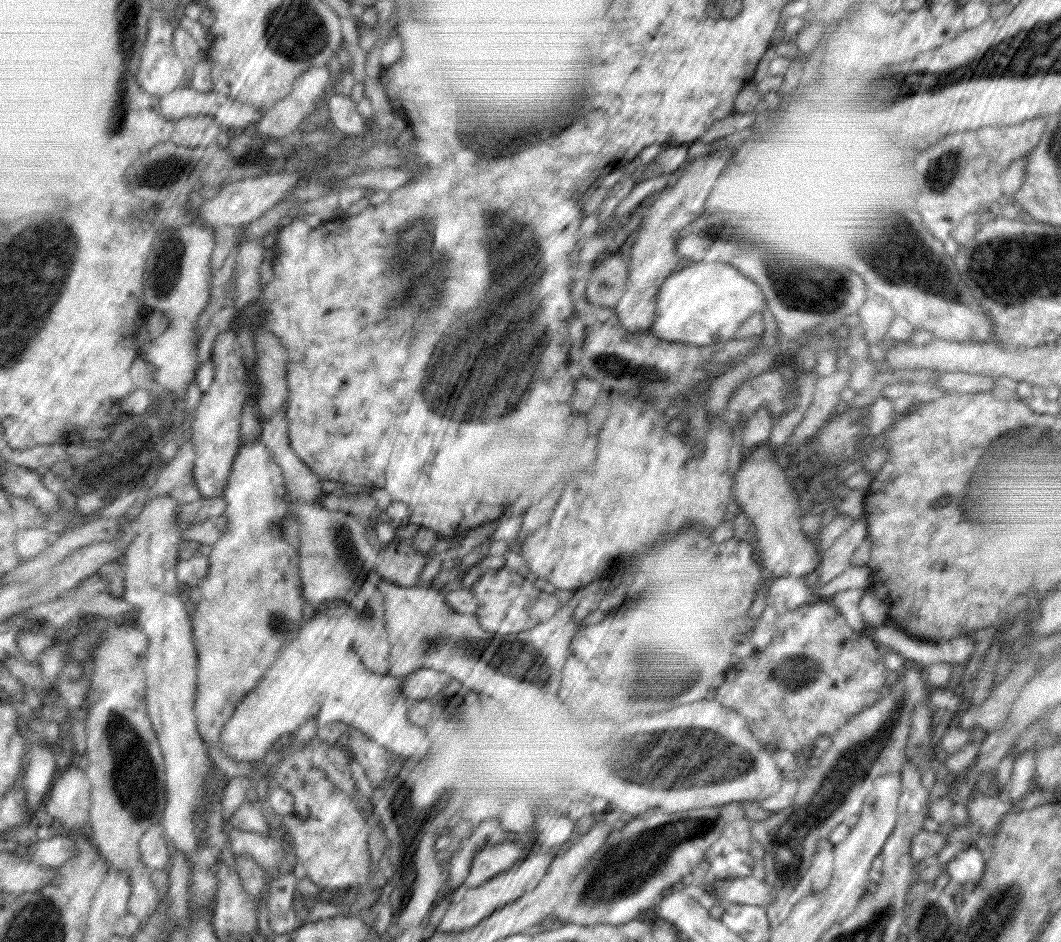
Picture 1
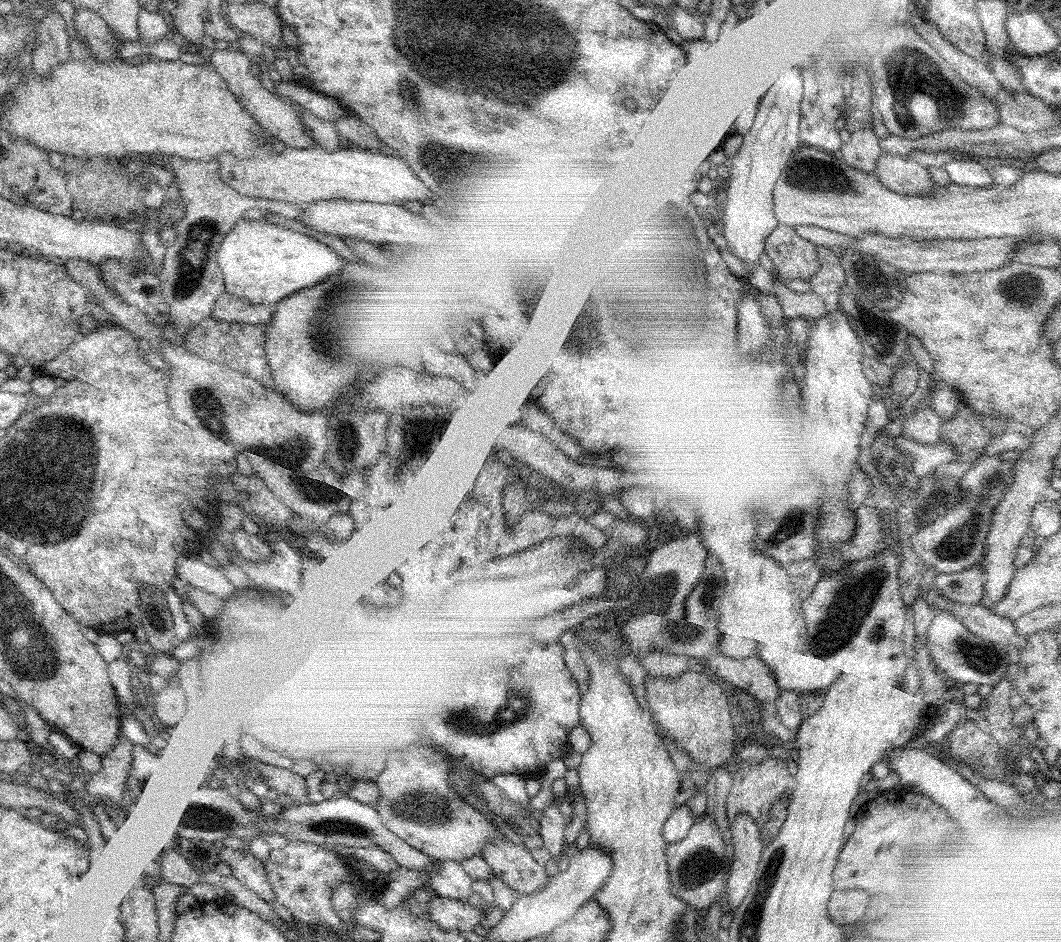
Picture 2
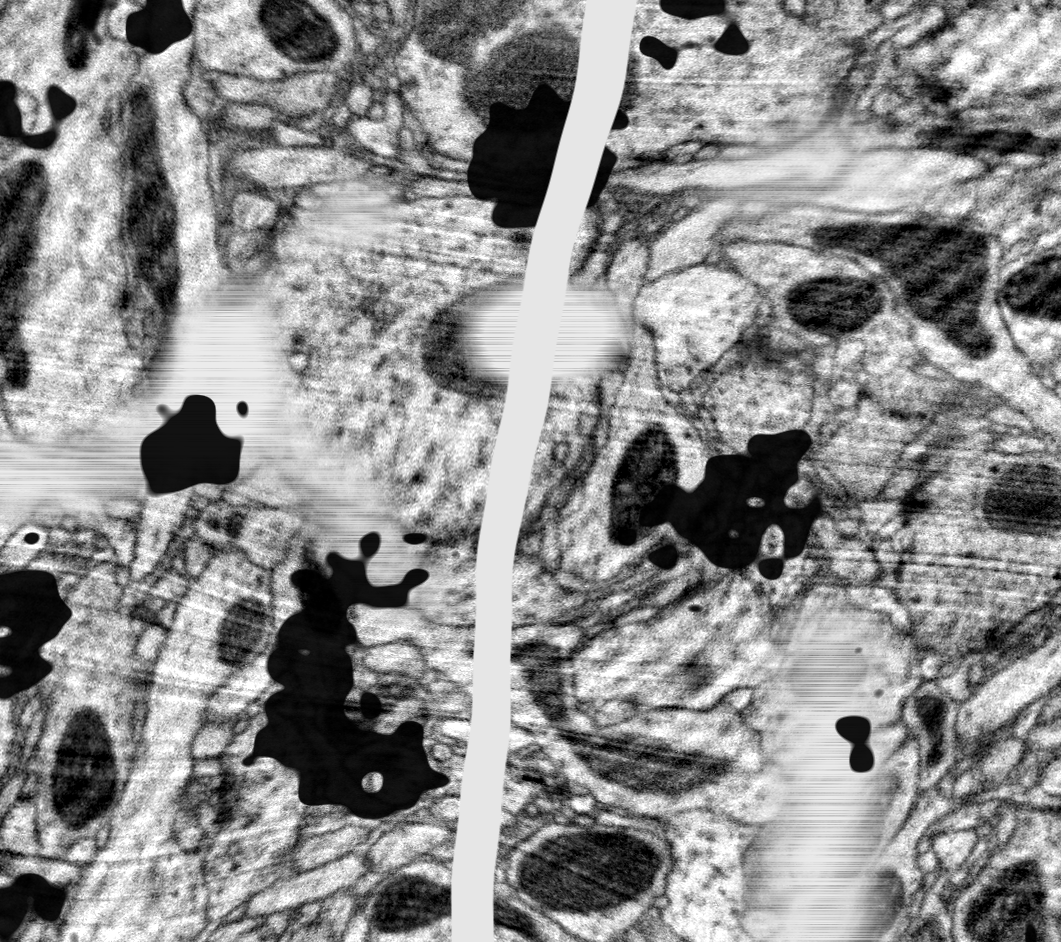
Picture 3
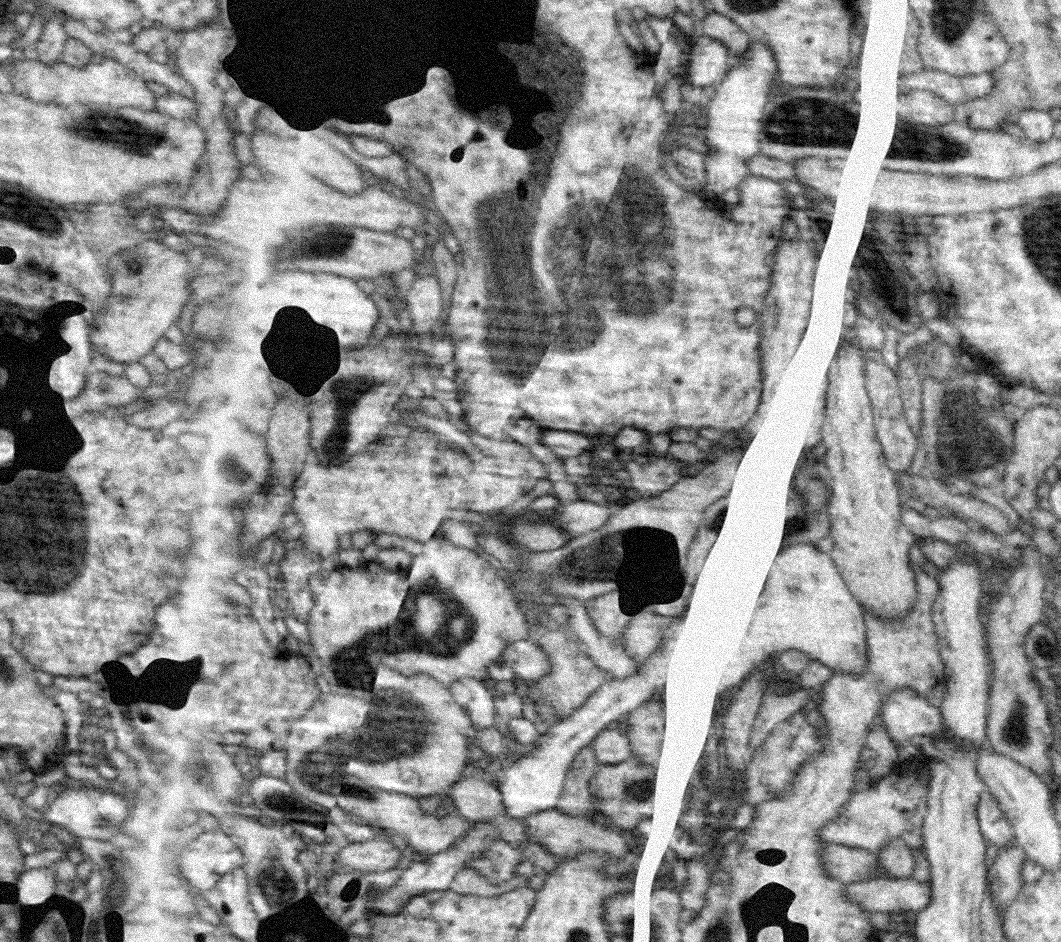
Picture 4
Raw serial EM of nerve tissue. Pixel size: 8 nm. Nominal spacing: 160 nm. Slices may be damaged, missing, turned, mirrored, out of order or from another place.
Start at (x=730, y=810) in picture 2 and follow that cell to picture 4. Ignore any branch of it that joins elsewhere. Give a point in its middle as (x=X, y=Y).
(x=777, y=707)

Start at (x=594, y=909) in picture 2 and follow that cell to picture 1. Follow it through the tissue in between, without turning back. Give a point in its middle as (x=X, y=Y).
(x=477, y=903)

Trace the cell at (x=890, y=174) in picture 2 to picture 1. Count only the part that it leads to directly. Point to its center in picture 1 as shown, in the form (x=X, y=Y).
(x=203, y=132)

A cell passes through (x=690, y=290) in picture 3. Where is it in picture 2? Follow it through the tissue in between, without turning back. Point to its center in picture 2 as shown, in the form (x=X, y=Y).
(x=264, y=262)

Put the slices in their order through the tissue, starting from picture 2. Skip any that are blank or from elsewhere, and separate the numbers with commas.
2, 4, 1, 3

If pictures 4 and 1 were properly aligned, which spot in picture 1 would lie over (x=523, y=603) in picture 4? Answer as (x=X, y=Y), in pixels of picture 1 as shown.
(x=533, y=677)

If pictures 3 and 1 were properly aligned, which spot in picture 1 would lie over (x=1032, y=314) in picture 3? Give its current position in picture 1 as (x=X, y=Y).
(x=1009, y=280)

